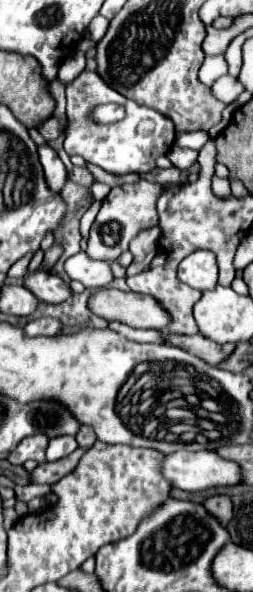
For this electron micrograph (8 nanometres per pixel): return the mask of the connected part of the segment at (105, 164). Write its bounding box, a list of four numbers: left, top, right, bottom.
[65,71,175,173]

